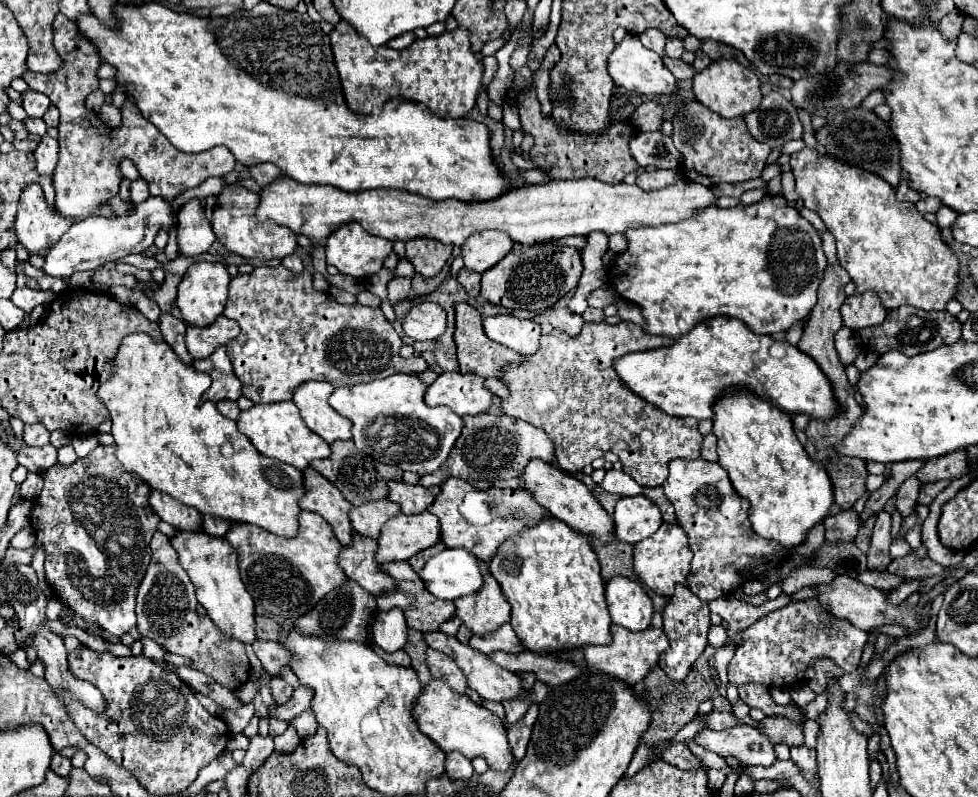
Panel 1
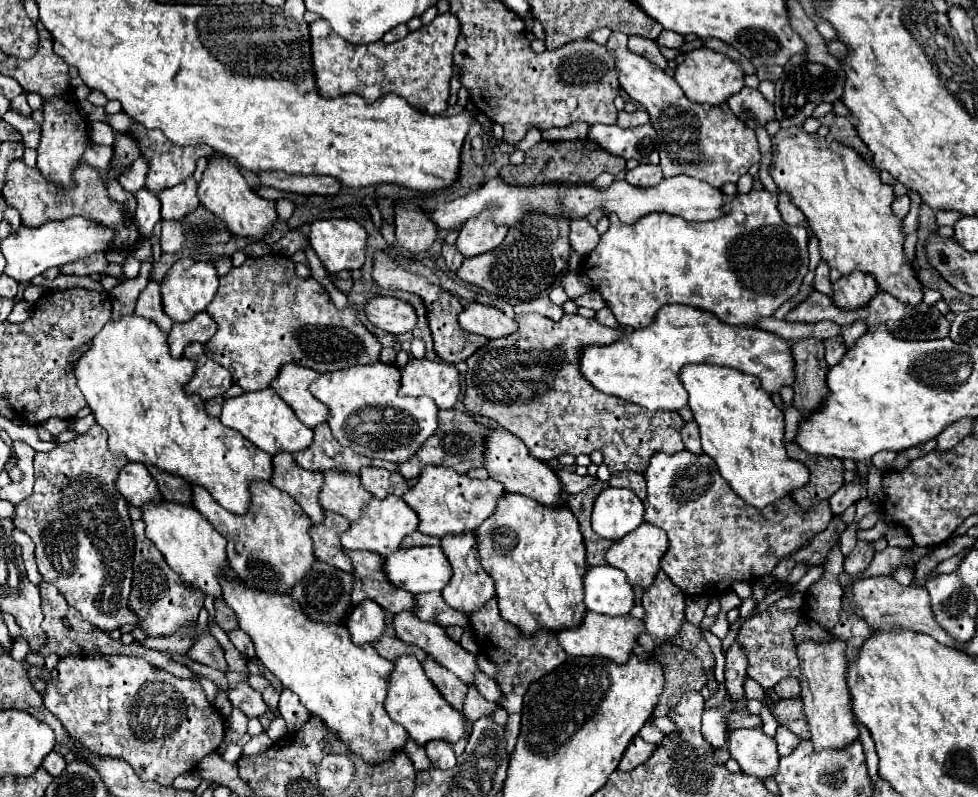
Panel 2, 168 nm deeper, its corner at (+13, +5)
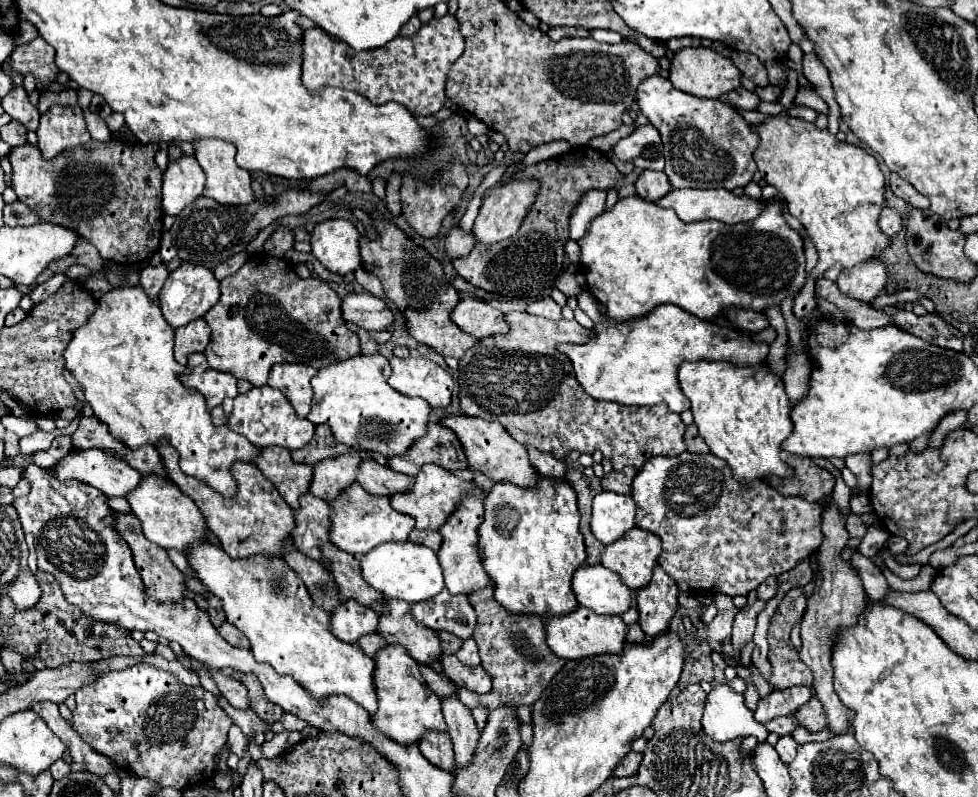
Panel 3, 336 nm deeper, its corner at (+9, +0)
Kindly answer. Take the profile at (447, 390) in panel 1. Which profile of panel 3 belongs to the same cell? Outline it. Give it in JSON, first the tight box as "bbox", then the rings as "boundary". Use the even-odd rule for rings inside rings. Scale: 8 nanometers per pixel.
{"bbox":[388,356,454,408],"boundary":[[[408,356],[390,360],[392,374],[388,384],[404,396],[420,396],[432,408],[446,408],[454,390],[454,380],[448,370],[440,368],[426,356]]]}

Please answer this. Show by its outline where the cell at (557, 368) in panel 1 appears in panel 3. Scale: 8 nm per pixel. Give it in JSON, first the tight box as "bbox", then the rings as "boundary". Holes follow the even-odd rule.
{"bbox":[458,312,686,470],"boundary":[[[508,312],[506,322],[510,330],[506,334],[488,336],[476,342],[472,350],[466,350],[458,366],[460,382],[460,408],[468,416],[478,416],[484,420],[500,422],[514,440],[524,446],[536,446],[540,452],[550,452],[554,458],[562,460],[572,450],[592,454],[600,450],[606,458],[612,460],[614,470],[626,466],[640,470],[650,456],[678,456],[686,452],[684,444],[684,422],[678,414],[670,412],[668,406],[622,406],[614,402],[602,402],[588,396],[574,378],[570,360],[560,354],[554,344],[560,342],[588,342],[592,330],[582,328],[576,320],[546,320],[540,316],[530,316],[528,312]]]}

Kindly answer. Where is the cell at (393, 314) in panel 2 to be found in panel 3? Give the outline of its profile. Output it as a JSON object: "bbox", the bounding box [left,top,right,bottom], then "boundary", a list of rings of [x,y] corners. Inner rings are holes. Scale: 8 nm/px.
{"bbox":[342,292,394,330],"boundary":[[[368,292],[348,294],[342,298],[342,318],[364,330],[384,330],[394,322],[394,314],[384,300]]]}

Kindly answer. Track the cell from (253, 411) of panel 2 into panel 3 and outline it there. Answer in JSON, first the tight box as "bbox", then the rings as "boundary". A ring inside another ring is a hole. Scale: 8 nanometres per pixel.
{"bbox":[222,386,314,450],"boundary":[[[256,386],[246,394],[238,394],[236,398],[226,398],[222,408],[228,418],[228,428],[246,436],[256,448],[266,448],[276,444],[288,450],[296,450],[306,446],[314,436],[314,424],[308,422],[306,418],[298,418],[286,396],[272,386]]]}

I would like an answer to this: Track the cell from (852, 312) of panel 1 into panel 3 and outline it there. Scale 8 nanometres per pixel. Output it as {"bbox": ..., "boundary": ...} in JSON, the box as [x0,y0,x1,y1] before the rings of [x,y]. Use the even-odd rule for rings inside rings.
{"bbox":[836,260,886,302],"boundary":[[[876,260],[864,262],[864,266],[854,266],[852,270],[842,270],[836,284],[846,296],[872,302],[878,292],[884,290],[886,280],[886,264],[882,260]]]}

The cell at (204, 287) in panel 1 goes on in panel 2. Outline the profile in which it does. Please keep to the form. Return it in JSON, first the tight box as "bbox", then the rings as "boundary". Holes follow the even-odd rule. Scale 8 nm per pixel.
{"bbox":[162,259,218,323],"boundary":[[[178,259],[172,269],[166,273],[162,283],[162,305],[168,317],[176,323],[184,323],[192,319],[196,313],[204,311],[210,301],[214,299],[218,289],[218,273],[212,261],[192,261],[192,259]]]}

